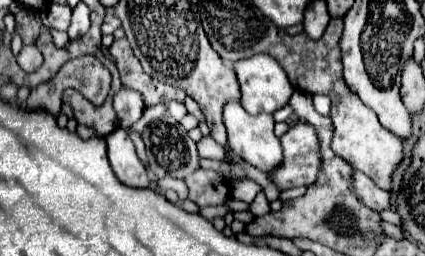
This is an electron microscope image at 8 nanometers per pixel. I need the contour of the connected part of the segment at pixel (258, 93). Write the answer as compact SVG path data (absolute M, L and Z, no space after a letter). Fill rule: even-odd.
M255 54L253 58L235 62L235 74L241 84L241 104L249 114L273 114L293 94L285 70L267 54Z

